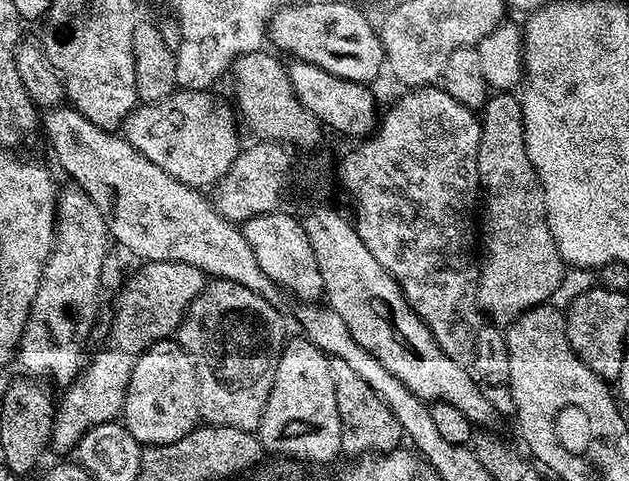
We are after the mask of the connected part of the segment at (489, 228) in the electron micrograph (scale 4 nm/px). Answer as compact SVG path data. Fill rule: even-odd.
M510 92L495 93L487 99L486 105L482 108L480 121L482 130L480 151L477 152L477 172L479 189L482 195L482 207L480 212L486 216L486 262L478 262L476 270L476 277L478 280L477 300L479 309L482 310L491 321L498 324L509 324L521 315L523 311L530 310L534 306L543 305L551 299L554 290L561 284L562 277L566 273L566 265L564 261L562 261L561 256L559 256L559 250L556 248L555 242L551 238L551 232L546 222L546 213L542 204L541 189L538 185L538 179L535 176L535 172L531 167L531 162L528 160L526 145L523 142L521 101Z

